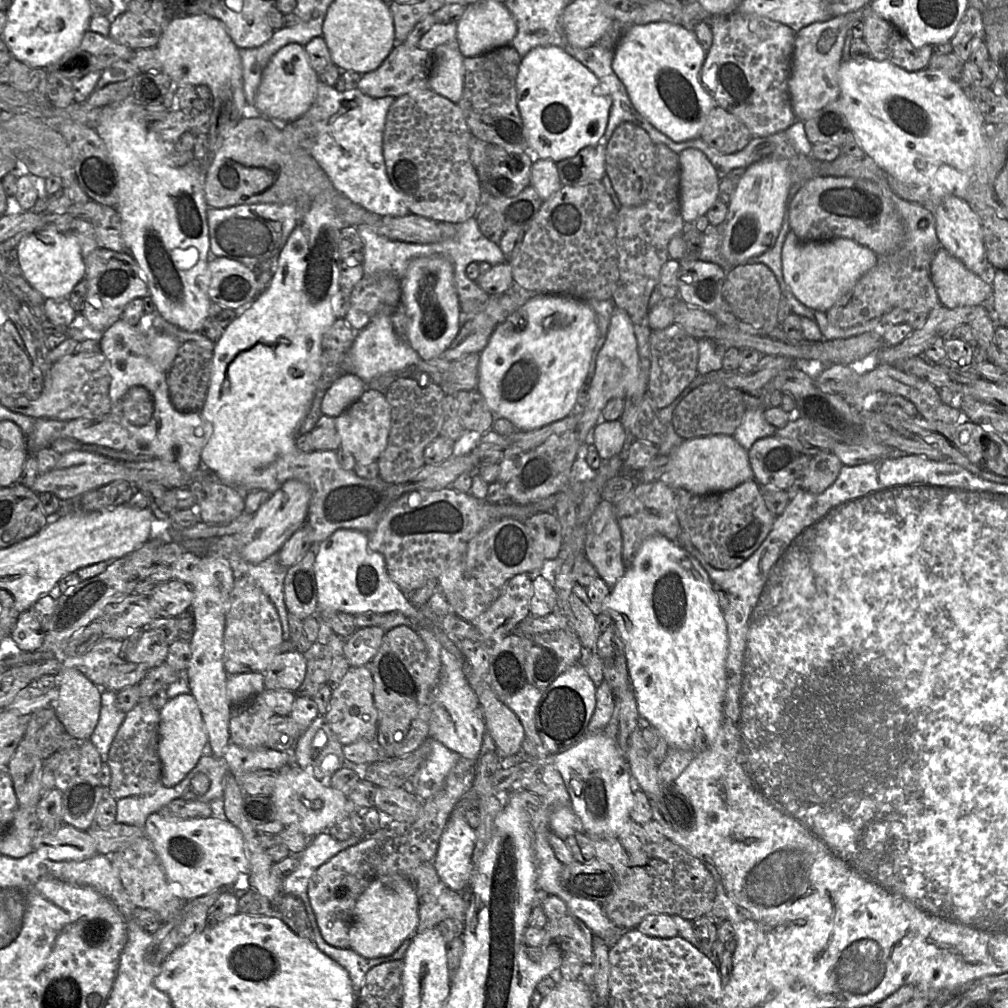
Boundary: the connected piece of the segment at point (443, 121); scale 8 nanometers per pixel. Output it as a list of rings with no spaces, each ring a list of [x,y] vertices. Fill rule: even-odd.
[[[430,88],[395,98],[386,117],[383,155],[389,180],[403,196],[411,214],[456,224],[475,218],[482,186],[470,157],[472,136],[459,105]]]

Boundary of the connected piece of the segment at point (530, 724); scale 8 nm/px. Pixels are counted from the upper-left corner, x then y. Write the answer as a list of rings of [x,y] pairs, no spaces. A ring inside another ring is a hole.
[[[526,683],[517,693],[504,700],[504,704],[520,720],[525,735],[542,749],[544,749],[543,742],[536,728],[536,711],[543,692],[543,690]]]

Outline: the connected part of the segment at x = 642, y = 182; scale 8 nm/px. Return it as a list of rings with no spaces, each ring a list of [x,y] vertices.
[[[632,122],[620,123],[606,146],[606,175],[623,206],[638,206],[649,197],[655,166],[655,143],[648,133]]]

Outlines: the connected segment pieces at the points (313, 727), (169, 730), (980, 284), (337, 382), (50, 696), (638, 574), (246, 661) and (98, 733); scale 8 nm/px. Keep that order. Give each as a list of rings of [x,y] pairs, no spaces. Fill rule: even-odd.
[[[319,715],[296,742],[291,751],[292,763],[320,781],[344,767],[347,760],[343,747],[324,716]]]
[[[191,693],[169,699],[159,713],[158,753],[162,765],[161,782],[163,786],[173,787],[187,776],[200,757],[208,751],[208,735],[201,711]]]
[[[943,247],[932,262],[931,277],[941,304],[948,308],[986,304],[992,298],[990,281],[969,270]]]
[[[344,373],[336,378],[321,402],[322,415],[338,417],[366,390],[366,383],[354,373]]]
[[[28,685],[18,692],[7,709],[10,709],[23,716],[28,716],[41,709],[51,707],[58,698],[58,688],[41,688]]]
[[[661,535],[652,536],[642,544],[610,595],[602,604],[590,601],[589,609],[595,616],[609,614],[619,631],[641,718],[657,729],[669,748],[699,751],[711,744],[722,723],[728,635],[714,585],[698,560],[676,542]]]
[[[249,577],[234,579],[225,618],[223,666],[228,676],[265,673],[283,642],[281,622],[268,596]]]
[[[102,690],[99,719],[89,739],[104,763],[107,761],[111,743],[126,715],[116,706],[117,693],[118,691]]]

